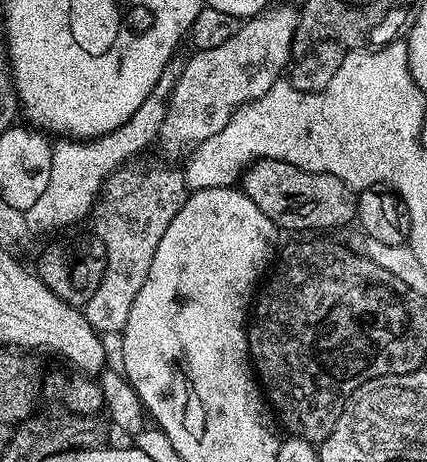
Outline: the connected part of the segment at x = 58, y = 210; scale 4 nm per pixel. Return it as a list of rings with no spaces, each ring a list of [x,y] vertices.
[[[172,61],[161,76],[161,80],[157,80],[145,104],[141,104],[141,108],[137,108],[137,112],[133,112],[133,116],[129,116],[129,120],[125,120],[121,128],[100,138],[59,140],[52,145],[53,168],[49,172],[49,185],[45,187],[45,192],[41,192],[41,197],[33,203],[33,208],[25,211],[31,232],[71,226],[77,218],[92,213],[104,182],[124,164],[130,163],[134,159],[131,158],[134,154],[158,139],[159,129],[167,115],[166,101],[171,97],[171,89],[175,87],[175,80],[182,71],[183,62]]]

